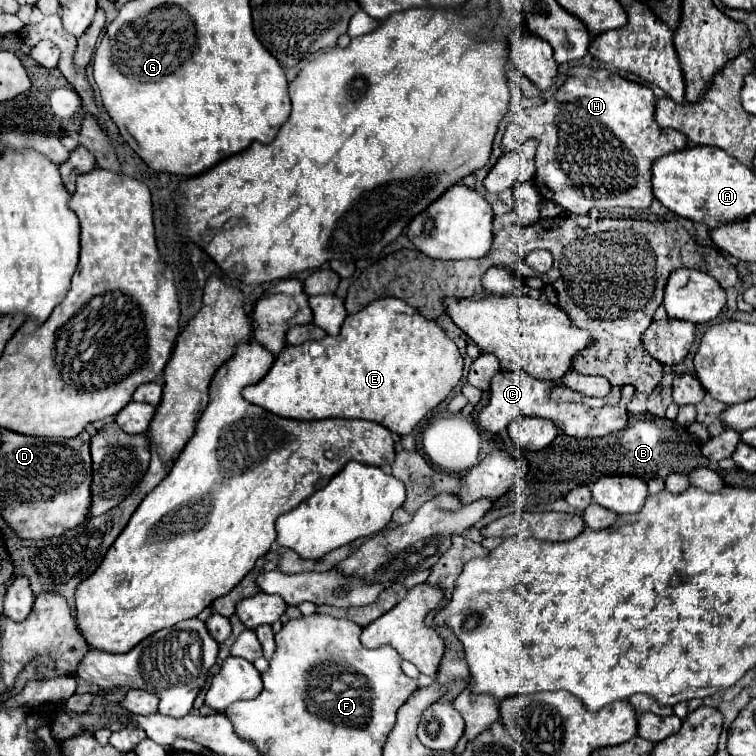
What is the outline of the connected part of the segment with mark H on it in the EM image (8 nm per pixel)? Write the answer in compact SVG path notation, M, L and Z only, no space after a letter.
M578 66L568 70L568 80L564 86L538 108L528 108L518 112L506 128L502 138L502 152L516 150L526 138L538 140L536 150L536 176L534 184L540 196L562 206L568 214L586 214L590 208L634 208L644 210L652 204L652 164L670 154L680 152L688 146L688 140L678 130L662 130L654 120L654 92L642 84L630 82L620 74L608 70Z

